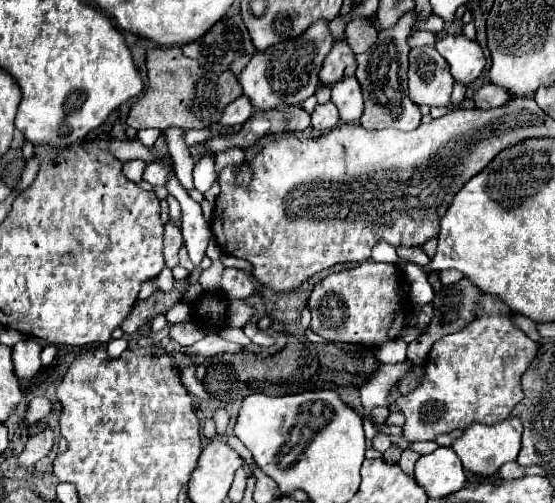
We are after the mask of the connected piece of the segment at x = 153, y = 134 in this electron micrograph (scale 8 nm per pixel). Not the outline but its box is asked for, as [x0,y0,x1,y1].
[137,129,161,147]

